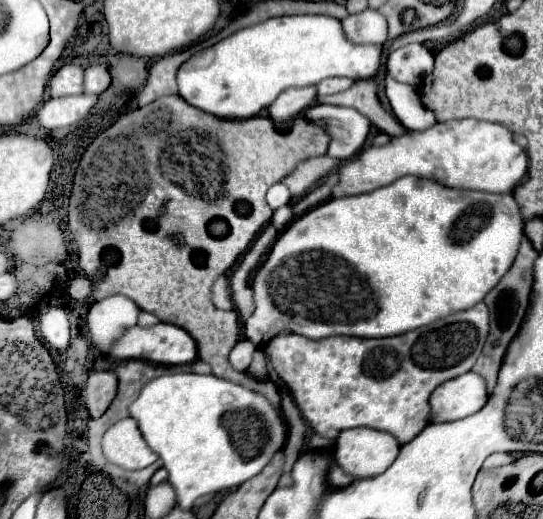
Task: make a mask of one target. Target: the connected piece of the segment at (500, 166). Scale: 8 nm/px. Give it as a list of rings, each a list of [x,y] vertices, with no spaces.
[[[461,119],[437,123],[425,131],[409,131],[401,137],[393,137],[383,147],[371,145],[359,151],[339,169],[339,183],[333,187],[331,197],[369,193],[405,175],[435,179],[435,183],[453,189],[511,193],[525,173],[527,155],[503,125],[479,119]]]

